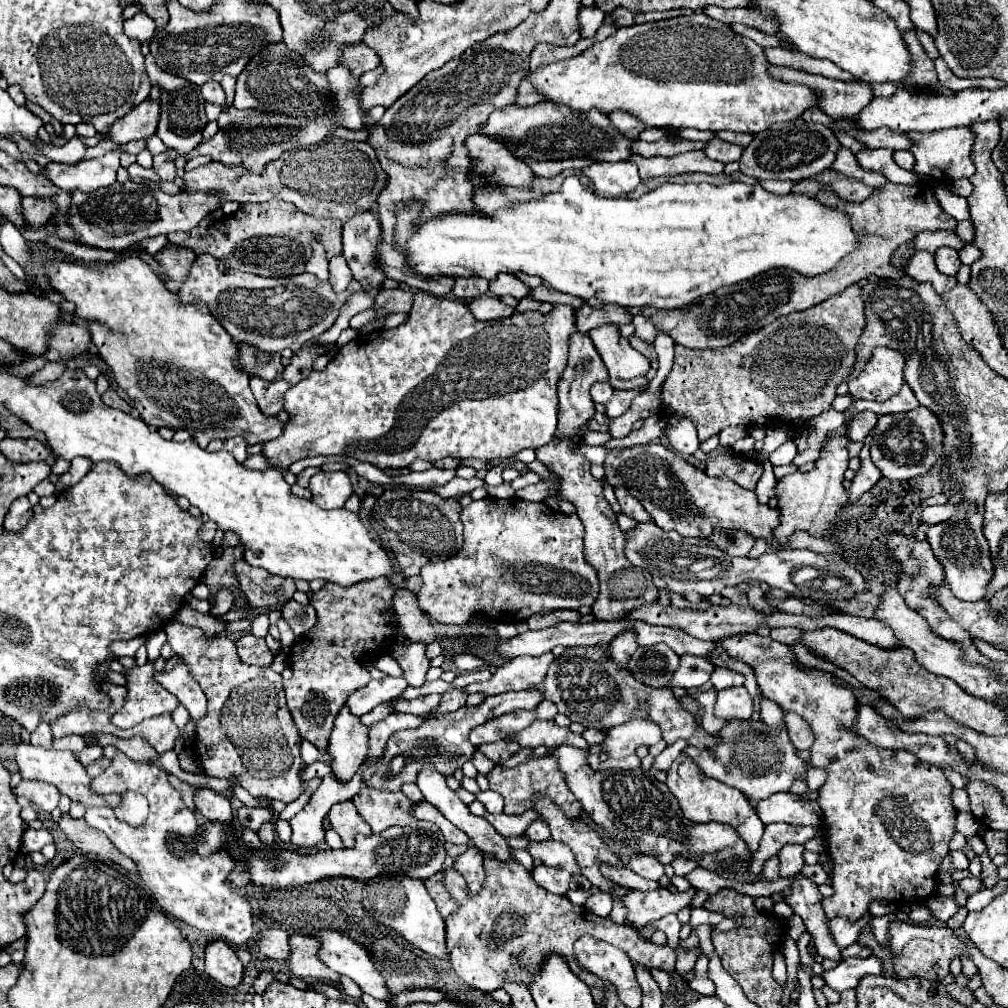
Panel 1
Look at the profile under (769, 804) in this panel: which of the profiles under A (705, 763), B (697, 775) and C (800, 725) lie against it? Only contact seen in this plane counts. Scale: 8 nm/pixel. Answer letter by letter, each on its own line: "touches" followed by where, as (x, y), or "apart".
A: touches (771, 794)
B: touches (758, 815)
C: apart

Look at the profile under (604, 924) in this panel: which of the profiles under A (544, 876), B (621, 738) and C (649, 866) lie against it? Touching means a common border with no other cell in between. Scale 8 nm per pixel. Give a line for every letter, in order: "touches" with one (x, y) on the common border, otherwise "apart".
A: touches (544, 887)
B: apart
C: apart

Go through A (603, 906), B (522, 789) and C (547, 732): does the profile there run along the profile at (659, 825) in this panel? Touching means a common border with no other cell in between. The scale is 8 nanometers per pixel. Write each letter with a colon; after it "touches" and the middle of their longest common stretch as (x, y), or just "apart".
A: apart
B: touches (566, 781)
C: touches (574, 746)

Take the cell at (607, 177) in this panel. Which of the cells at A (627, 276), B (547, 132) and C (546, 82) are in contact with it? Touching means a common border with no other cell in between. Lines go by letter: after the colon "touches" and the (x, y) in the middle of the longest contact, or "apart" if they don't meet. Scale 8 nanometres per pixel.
A: touches (605, 196)
B: touches (613, 161)
C: apart

